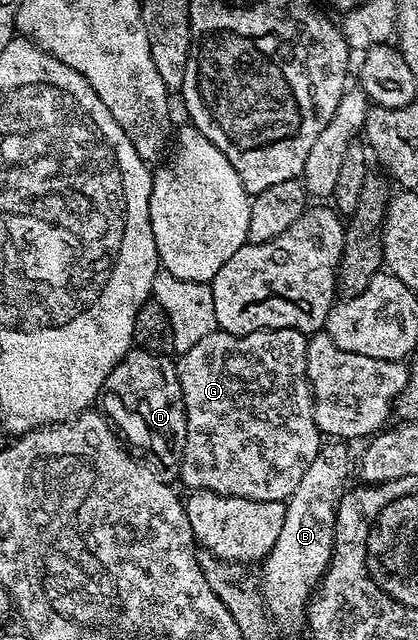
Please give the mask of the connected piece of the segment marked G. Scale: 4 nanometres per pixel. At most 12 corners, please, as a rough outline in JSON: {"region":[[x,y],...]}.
{"region":[[295,329],[180,352],[180,482],[288,501],[323,436]]}

